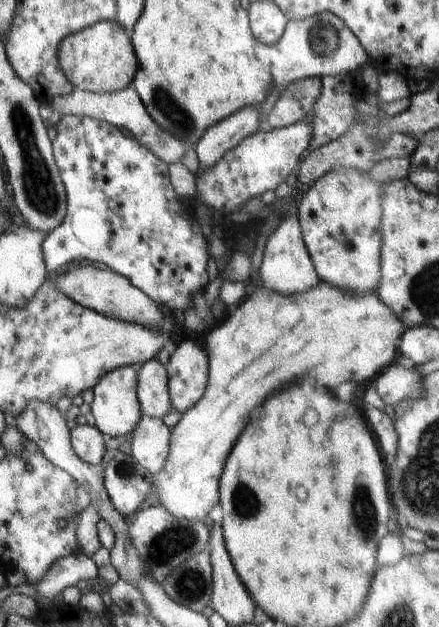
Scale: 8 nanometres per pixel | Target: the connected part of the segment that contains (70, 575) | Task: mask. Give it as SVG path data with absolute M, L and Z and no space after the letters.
M80 551L74 555L59 559L50 566L46 575L37 583L33 584L36 597L54 599L68 586L76 586L78 581L96 579L99 573L92 558L86 557Z

